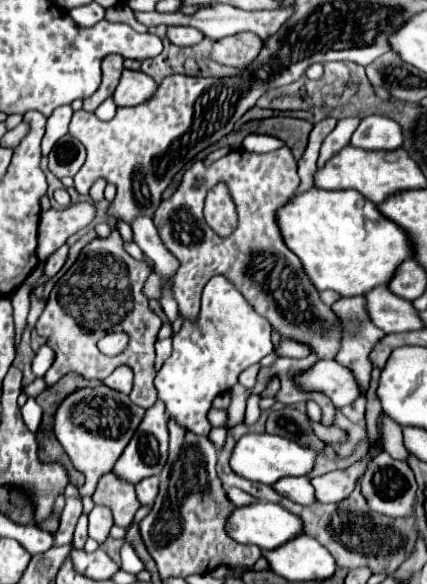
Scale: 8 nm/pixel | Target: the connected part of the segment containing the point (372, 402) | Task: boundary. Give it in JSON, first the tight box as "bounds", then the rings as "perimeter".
{"bounds":[365,368,383,446],"perimeter":[[[373,368],[371,372],[371,386],[367,390],[367,410],[365,410],[365,420],[367,420],[367,438],[369,438],[369,446],[375,446],[377,442],[377,436],[379,436],[379,430],[377,430],[377,422],[383,414],[381,410],[381,404],[379,404],[379,398],[375,394],[377,390],[377,382],[379,382],[379,368]]]}

